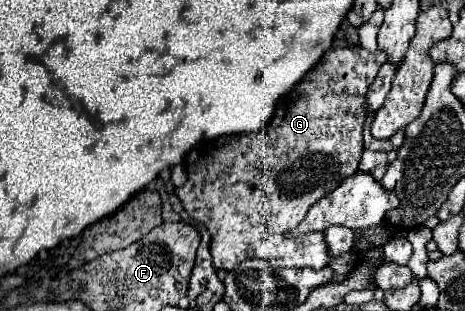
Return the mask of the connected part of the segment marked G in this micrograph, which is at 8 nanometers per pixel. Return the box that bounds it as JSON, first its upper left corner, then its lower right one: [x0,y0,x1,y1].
[176,48,386,270]

